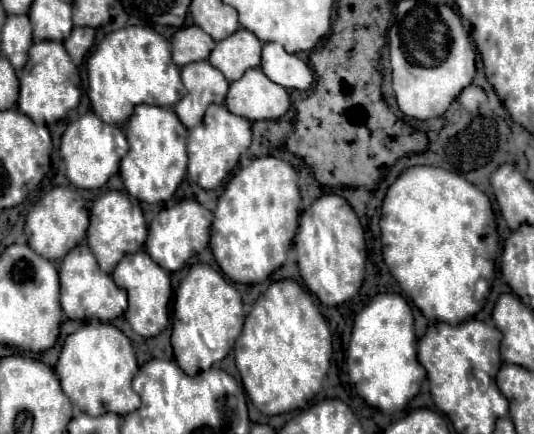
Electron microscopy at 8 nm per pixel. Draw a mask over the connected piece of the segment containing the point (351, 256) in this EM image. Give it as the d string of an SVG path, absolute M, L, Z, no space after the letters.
M322 195L302 213L294 247L302 281L324 305L346 303L358 293L364 281L366 241L362 225L344 197Z

